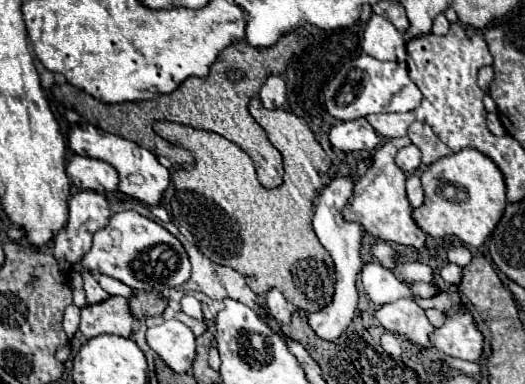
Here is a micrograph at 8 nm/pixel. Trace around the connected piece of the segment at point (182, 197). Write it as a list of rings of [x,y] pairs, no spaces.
[[[257,97],[251,99],[249,111],[282,155],[284,176],[279,189],[265,189],[255,177],[251,157],[235,143],[225,141],[225,137],[171,121],[153,123],[159,137],[179,143],[195,157],[191,169],[173,173],[173,185],[177,189],[171,199],[173,219],[195,237],[205,257],[245,275],[253,293],[263,295],[277,287],[295,307],[307,313],[321,311],[333,299],[335,263],[319,243],[311,227],[311,217],[313,199],[323,191],[321,177],[331,167],[331,161],[309,125],[297,115],[283,109],[269,111]]]

